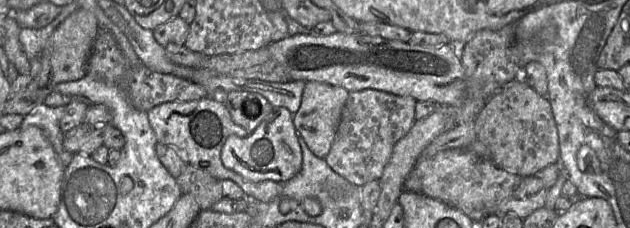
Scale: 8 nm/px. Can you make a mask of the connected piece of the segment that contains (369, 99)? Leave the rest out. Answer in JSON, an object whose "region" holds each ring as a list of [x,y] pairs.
{"region":[[[374,89],[351,91],[341,112],[333,144],[324,158],[340,176],[356,186],[378,180],[392,154],[395,144],[415,123],[417,101]]]}

